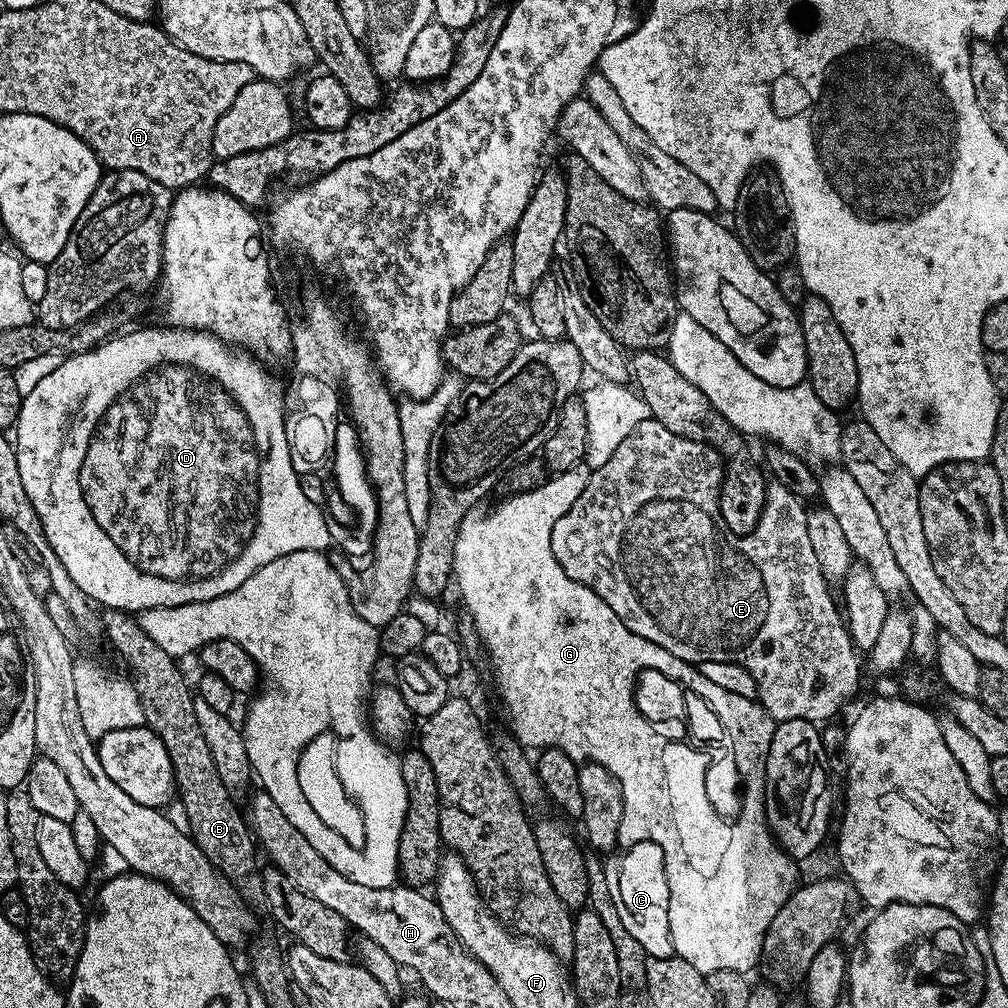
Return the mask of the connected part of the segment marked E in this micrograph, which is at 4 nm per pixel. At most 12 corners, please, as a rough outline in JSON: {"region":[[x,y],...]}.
{"region":[[638,422],[554,558],[772,719],[828,722],[858,649],[789,488]]}

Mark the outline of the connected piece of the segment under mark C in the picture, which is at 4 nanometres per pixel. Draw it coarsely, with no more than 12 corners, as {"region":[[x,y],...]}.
{"region":[[662,846],[603,861],[622,926],[645,957],[671,956]]}

